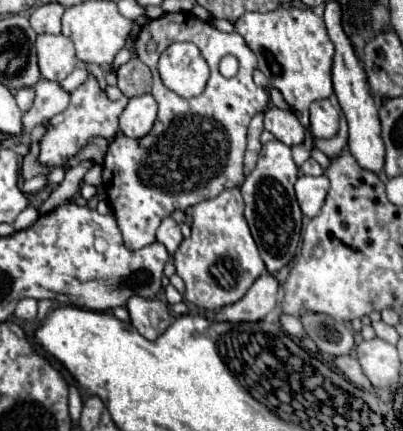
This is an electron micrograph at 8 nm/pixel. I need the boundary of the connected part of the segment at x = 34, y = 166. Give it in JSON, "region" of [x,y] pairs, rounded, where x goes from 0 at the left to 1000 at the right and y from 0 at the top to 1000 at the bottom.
{"region":[[[79,332],[69,360],[60,360],[60,374],[55,374],[55,411],[60,411],[60,415],[79,415],[79,411],[89,411],[89,406],[114,406],[114,401],[124,401],[119,387],[94,383],[89,364],[94,364],[94,336]]]}

